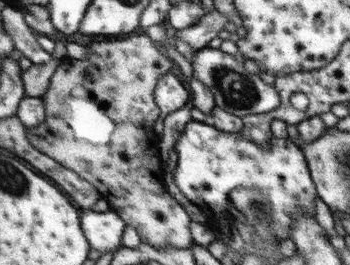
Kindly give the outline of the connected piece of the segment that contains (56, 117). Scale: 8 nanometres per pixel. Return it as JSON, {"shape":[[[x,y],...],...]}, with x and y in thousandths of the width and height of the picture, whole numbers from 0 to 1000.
{"shape":[[[417,128],[366,136],[363,147],[346,155],[289,155],[257,158],[237,170],[243,181],[243,223],[220,230],[220,223],[186,219],[171,230],[157,283],[143,309],[140,340],[123,366],[131,389],[131,453],[106,479],[80,483],[80,521],[89,543],[111,562],[123,581],[157,600],[166,615],[180,619],[191,638],[217,645],[243,683],[251,683],[286,728],[291,751],[311,762],[309,796],[334,800],[346,830],[363,849],[371,845],[389,864],[403,913],[434,925],[437,932],[494,932],[500,940],[537,940],[540,928],[557,925],[557,887],[546,887],[546,842],[557,842],[557,826],[546,826],[546,796],[534,796],[534,781],[523,781],[523,766],[509,766],[489,732],[477,725],[477,660],[469,660],[466,570],[454,570],[454,532],[460,525],[457,449],[460,423],[451,392],[440,385],[440,328],[463,283],[491,279],[494,238],[469,204],[454,166],[431,155]]]}

